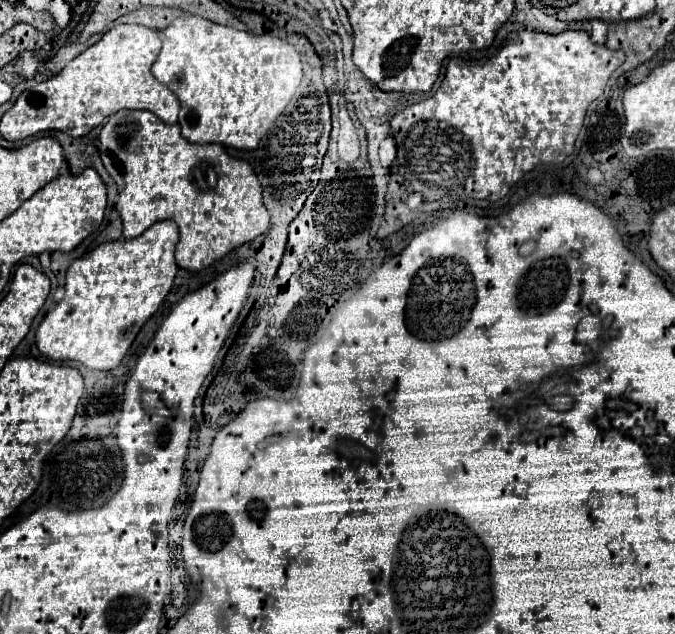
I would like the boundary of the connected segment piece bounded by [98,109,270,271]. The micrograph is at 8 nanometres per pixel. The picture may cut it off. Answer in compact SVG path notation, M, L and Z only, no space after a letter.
M122 109L108 117L100 131L100 159L118 185L116 209L124 223L124 237L138 237L156 221L172 219L180 229L180 241L176 247L176 263L188 271L202 271L226 253L238 249L244 243L254 241L266 233L270 217L262 203L262 187L252 167L246 161L230 157L222 145L194 145L180 135L178 125L160 121L150 111Z

